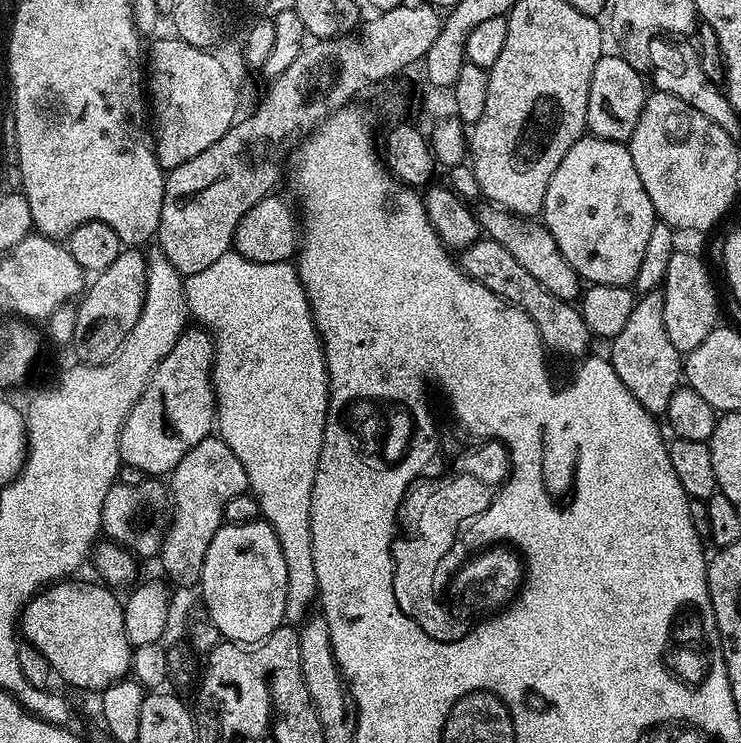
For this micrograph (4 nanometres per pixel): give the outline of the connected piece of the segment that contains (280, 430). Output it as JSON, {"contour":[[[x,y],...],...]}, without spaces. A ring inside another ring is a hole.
{"contour":[[[230,250],[218,258],[206,270],[198,270],[198,274],[187,277],[184,282],[184,293],[191,319],[203,328],[212,337],[214,355],[212,358],[212,388],[216,391],[216,423],[219,439],[234,450],[238,462],[246,470],[248,487],[251,495],[255,496],[260,504],[260,516],[274,530],[278,538],[278,546],[282,546],[282,558],[286,561],[286,610],[284,619],[288,622],[300,622],[309,615],[314,601],[317,599],[316,587],[318,574],[314,574],[314,546],[310,538],[310,494],[314,490],[314,474],[318,470],[318,458],[322,454],[322,442],[326,430],[326,414],[328,413],[328,367],[324,357],[324,344],[316,329],[316,323],[310,310],[310,302],[306,290],[300,281],[300,274],[296,271],[295,263],[283,260],[282,262],[250,262],[242,258],[235,250]]]}

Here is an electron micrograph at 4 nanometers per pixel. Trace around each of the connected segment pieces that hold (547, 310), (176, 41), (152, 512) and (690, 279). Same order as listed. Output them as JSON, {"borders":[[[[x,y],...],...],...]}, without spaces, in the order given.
{"borders":[[[[487,238],[475,240],[466,249],[459,253],[458,263],[461,270],[472,280],[477,280],[486,290],[498,294],[508,304],[512,304],[518,310],[522,310],[534,322],[534,326],[540,335],[540,343],[545,349],[556,352],[565,352],[568,356],[583,357],[589,351],[588,343],[594,340],[592,332],[586,326],[579,307],[575,303],[559,300],[534,274],[530,274],[518,263],[518,258],[506,250],[498,242]]],[[[171,38],[172,40],[156,40],[152,44],[152,52],[150,48],[150,55],[146,60],[146,88],[150,93],[150,116],[156,119],[156,128],[154,124],[154,147],[156,149],[156,157],[158,158],[158,162],[160,163],[161,168],[165,170],[171,170],[173,168],[177,168],[178,166],[182,166],[182,162],[190,162],[190,158],[198,158],[198,154],[202,154],[202,150],[206,150],[210,146],[214,146],[214,142],[218,142],[218,138],[222,138],[222,134],[226,134],[232,128],[232,125],[236,123],[238,119],[238,113],[236,113],[236,88],[232,85],[232,80],[228,77],[228,72],[224,69],[224,64],[219,60],[215,55],[217,54],[215,51],[209,50],[207,48],[195,48],[194,46],[190,46],[185,40],[181,40],[179,38]]],[[[145,478],[138,486],[117,482],[106,494],[106,502],[102,502],[100,527],[109,541],[131,552],[134,557],[156,558],[159,557],[164,537],[168,534],[170,513],[173,508],[169,485],[163,479]]],[[[673,251],[670,266],[666,266],[666,278],[662,285],[666,334],[682,354],[696,349],[717,327],[716,288],[708,268],[692,252]]]]}

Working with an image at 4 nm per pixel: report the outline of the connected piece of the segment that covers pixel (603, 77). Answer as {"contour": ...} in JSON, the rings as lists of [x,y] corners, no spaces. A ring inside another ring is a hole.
{"contour":[[[605,54],[600,57],[598,66],[594,66],[594,74],[590,78],[590,94],[588,95],[587,131],[599,140],[618,140],[626,142],[634,134],[634,126],[638,126],[638,118],[644,109],[646,91],[641,73],[623,55]]]}

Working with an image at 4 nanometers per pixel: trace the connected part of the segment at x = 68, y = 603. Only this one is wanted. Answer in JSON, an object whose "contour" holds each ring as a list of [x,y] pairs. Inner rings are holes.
{"contour":[[[56,582],[51,586],[45,587],[36,593],[31,600],[24,605],[23,613],[18,621],[19,627],[22,629],[22,636],[25,641],[29,640],[38,651],[44,655],[44,660],[65,680],[68,684],[73,684],[76,688],[97,688],[103,690],[111,684],[117,683],[119,680],[125,679],[132,670],[132,653],[134,651],[133,644],[127,638],[126,625],[123,622],[124,605],[121,597],[115,596],[116,592],[111,587],[105,586],[103,583],[98,584],[68,584],[72,582]]]}

